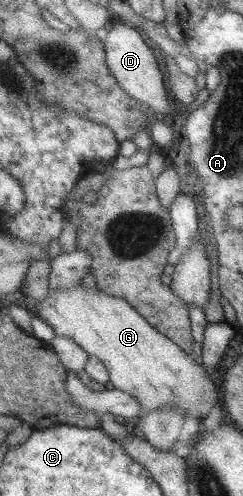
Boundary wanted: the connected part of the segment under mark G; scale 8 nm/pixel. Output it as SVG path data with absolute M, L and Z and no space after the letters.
M76 284L71 290L64 292L48 292L41 302L36 302L34 312L37 318L48 325L54 335L61 335L72 342L76 342L86 354L94 356L102 361L108 371L109 380L114 389L119 392L130 394L139 403L138 418L144 413L154 411L160 406L176 406L182 409L182 413L190 413L196 420L203 420L208 410L216 405L215 401L220 396L212 382L212 378L204 368L189 358L179 346L168 338L159 334L148 322L139 315L128 302L122 298L103 294L97 288L82 288L82 284Z

